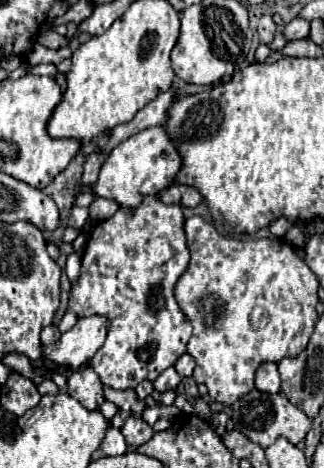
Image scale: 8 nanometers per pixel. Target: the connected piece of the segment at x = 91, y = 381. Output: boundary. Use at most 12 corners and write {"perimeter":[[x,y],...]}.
{"perimeter":[[92,367],[68,377],[68,393],[90,411],[104,401]]}

